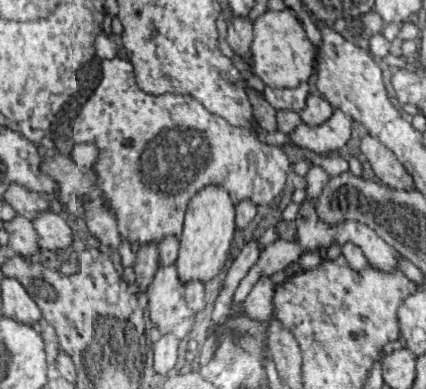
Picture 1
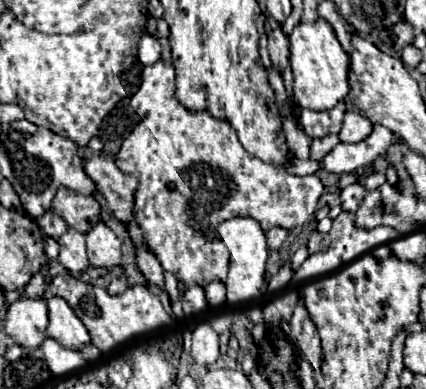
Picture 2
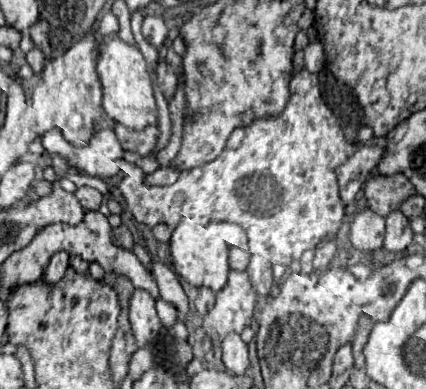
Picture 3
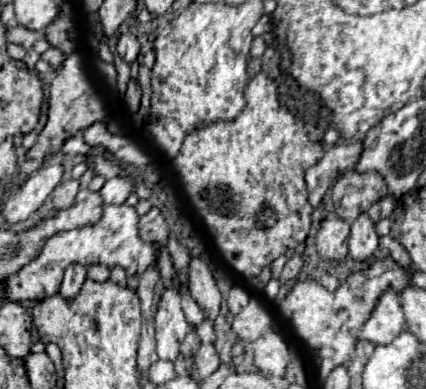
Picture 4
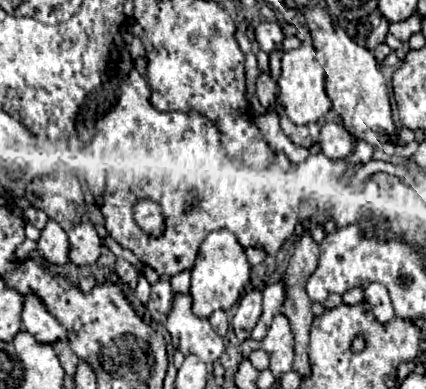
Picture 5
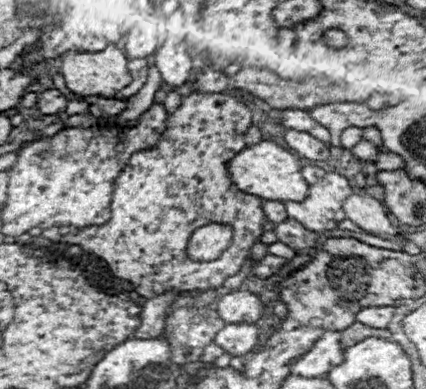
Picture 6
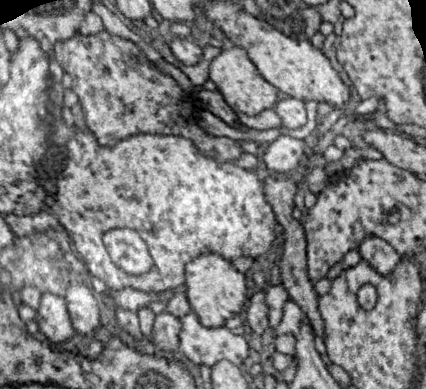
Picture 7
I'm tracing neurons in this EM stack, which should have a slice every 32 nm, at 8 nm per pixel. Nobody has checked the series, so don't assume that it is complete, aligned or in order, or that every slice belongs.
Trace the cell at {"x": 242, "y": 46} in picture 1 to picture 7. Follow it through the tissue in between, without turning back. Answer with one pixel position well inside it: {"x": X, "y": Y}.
{"x": 214, "y": 102}

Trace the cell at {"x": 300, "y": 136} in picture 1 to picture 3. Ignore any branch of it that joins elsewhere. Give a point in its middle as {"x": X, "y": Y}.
{"x": 97, "y": 162}

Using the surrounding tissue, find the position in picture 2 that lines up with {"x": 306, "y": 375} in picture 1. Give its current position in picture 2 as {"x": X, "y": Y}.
{"x": 329, "y": 371}

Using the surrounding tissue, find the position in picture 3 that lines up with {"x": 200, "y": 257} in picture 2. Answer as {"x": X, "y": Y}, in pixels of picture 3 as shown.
{"x": 275, "y": 237}

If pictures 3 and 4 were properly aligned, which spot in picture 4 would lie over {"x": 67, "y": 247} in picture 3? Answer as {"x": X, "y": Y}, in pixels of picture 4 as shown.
{"x": 82, "y": 256}

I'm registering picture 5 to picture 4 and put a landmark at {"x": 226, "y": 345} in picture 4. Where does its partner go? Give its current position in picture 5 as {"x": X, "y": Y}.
{"x": 227, "y": 364}

